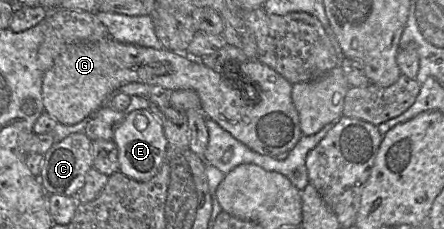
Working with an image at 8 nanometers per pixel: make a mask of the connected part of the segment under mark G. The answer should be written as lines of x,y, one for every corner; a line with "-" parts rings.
112,37
93,42
74,43
61,52
52,67
42,75
43,114
59,124
74,125
106,105
106,102
119,92
118,89
122,85
132,82
160,87
167,91
184,89
195,91
207,119
217,123
237,141
260,155
277,157
289,153
302,136
299,116
291,98
292,85
258,59
247,60
236,65
235,70
228,75
222,75
186,54
124,44

